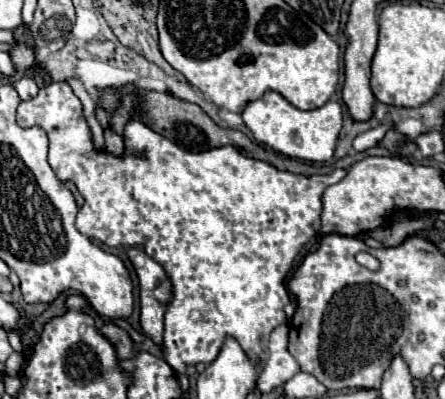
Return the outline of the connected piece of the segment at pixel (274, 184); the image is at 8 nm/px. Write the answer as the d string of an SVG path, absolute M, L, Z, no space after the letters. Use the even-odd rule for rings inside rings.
M53 82L45 88L39 90L39 94L27 102L21 102L19 108L17 108L17 124L21 124L21 128L33 128L33 126L39 126L45 130L47 138L49 138L49 166L53 168L55 176L59 176L59 180L73 180L73 184L77 186L77 190L81 192L81 196L85 198L85 204L83 208L79 210L77 214L77 230L81 234L85 234L87 238L93 238L93 240L99 240L103 242L105 246L141 246L145 250L145 254L149 258L153 258L157 264L161 264L173 284L173 296L167 304L167 312L165 312L165 340L163 340L163 354L165 354L165 360L169 362L169 366L177 372L177 374L185 374L185 368L189 364L197 364L197 362L203 362L203 364L211 364L225 338L235 338L241 348L245 350L245 354L249 356L249 360L253 364L259 364L263 360L263 352L265 352L265 342L267 342L267 336L271 334L271 330L279 324L285 324L287 322L287 316L283 312L283 306L289 302L289 292L287 292L287 286L285 286L285 276L291 272L291 266L293 266L293 260L295 256L301 252L303 244L315 236L315 232L319 230L321 226L321 210L323 210L323 202L321 202L321 196L323 196L323 190L331 184L337 184L345 178L347 170L335 170L333 174L329 176L299 176L299 174L289 174L289 172L281 172L277 170L275 166L267 164L267 162L261 162L261 160L255 160L255 158L247 158L243 156L241 152L237 152L237 148L233 146L221 146L221 148L211 148L211 150L205 150L205 152L199 152L199 154L193 154L193 152L187 152L187 150L181 150L177 144L173 144L171 140L163 138L161 134L153 132L151 128L147 128L145 124L141 122L129 122L127 128L125 128L125 158L117 158L109 152L101 152L93 146L91 142L91 136L89 136L89 126L83 118L83 108L81 108L81 102L79 98L73 94L71 86L67 82ZM131 150L145 150L145 158L135 158L131 154Z

